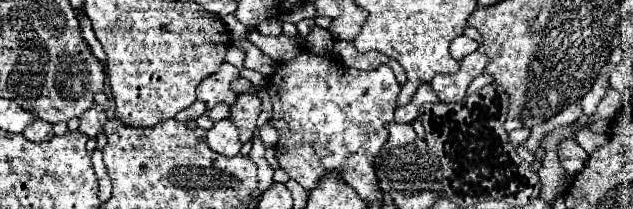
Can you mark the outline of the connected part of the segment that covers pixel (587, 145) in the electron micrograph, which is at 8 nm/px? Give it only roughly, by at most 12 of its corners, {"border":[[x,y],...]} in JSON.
{"border":[[579,130],[575,140],[587,154],[607,144],[605,134]]}

